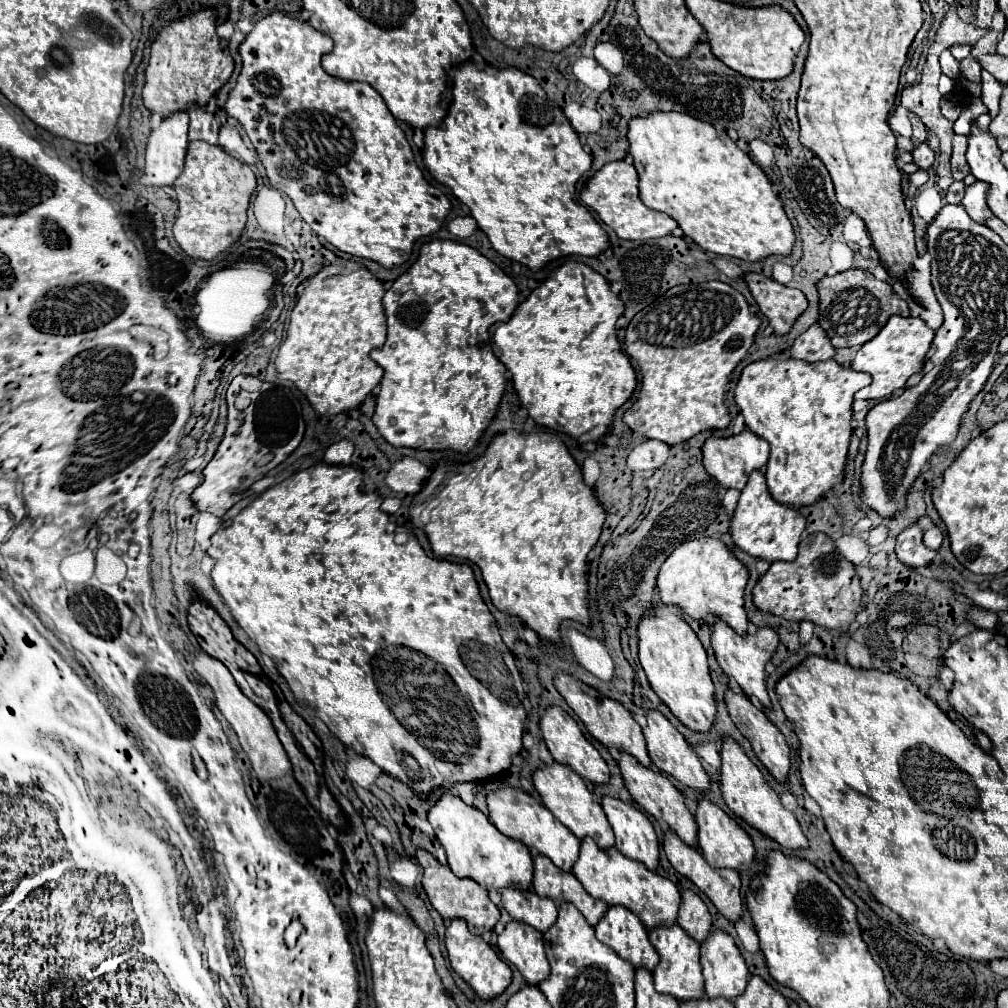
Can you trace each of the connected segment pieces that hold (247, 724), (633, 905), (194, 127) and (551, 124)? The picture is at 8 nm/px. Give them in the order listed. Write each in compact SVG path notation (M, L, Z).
M205 651L197 653L197 657L193 661L193 669L213 687L215 703L217 703L219 711L225 715L225 719L233 725L233 729L239 737L239 743L241 743L243 751L249 755L257 777L259 779L277 779L277 777L283 777L285 773L289 773L291 763L289 763L289 757L287 757L273 725L271 725L271 719L267 717L267 713L261 707L257 707L251 699L247 699L247 695L241 693L241 689L237 687L231 671L221 661L207 655Z
M583 839L579 859L573 865L573 875L581 881L581 885L593 899L601 899L611 907L621 905L633 911L647 927L647 931L659 925L671 927L677 923L677 913L681 905L679 889L669 879L651 873L643 863L627 859L615 847L611 847L609 851L601 851L591 839Z
M191 105L189 107L189 139L201 139L207 141L211 145L217 145L217 131L219 131L219 121L215 119L215 115L207 109L207 107L199 107L199 105Z
M471 61L455 67L453 103L449 113L437 127L425 131L423 141L425 167L471 209L479 229L503 257L517 261L531 271L539 271L549 261L561 257L599 257L609 249L609 235L593 215L573 199L579 177L591 167L591 155L585 153L579 135L569 127L561 107L547 99L545 91L531 75L519 69L495 71L489 65L481 71Z

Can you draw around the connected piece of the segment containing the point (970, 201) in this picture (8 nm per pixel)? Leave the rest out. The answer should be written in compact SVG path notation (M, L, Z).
M975 181L973 185L969 185L965 189L965 197L961 201L967 215L977 223L985 223L985 219L989 219L989 215L993 215L985 203L985 195L987 195L987 187L983 183Z

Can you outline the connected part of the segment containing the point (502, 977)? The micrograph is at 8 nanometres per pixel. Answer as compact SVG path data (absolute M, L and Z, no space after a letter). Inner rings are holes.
M463 919L451 921L451 925L445 933L445 947L447 947L449 963L451 963L453 971L465 979L465 983L477 993L477 997L495 999L509 987L509 983L511 983L509 965L481 937L475 937L473 933L469 933L467 923Z

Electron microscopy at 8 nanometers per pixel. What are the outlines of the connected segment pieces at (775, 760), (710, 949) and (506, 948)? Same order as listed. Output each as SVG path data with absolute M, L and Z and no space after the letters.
M729 689L727 695L725 695L725 703L727 703L727 709L729 709L729 715L731 715L733 723L743 733L743 737L747 737L747 741L751 743L753 753L757 755L757 759L767 767L767 771L779 783L785 783L787 775L789 775L789 767L791 767L791 759L789 759L791 751L789 751L789 745L787 745L785 737L781 735L781 731L765 717L763 711L759 711L753 703L749 703L749 699L745 699L743 693L735 693L733 689Z
M713 931L709 941L701 945L701 967L705 977L705 995L709 999L725 997L733 1001L747 987L747 965L735 941L723 931Z
M507 923L505 931L499 935L497 947L501 955L513 963L529 985L539 985L549 977L551 967L543 951L543 935L525 927L525 923Z

